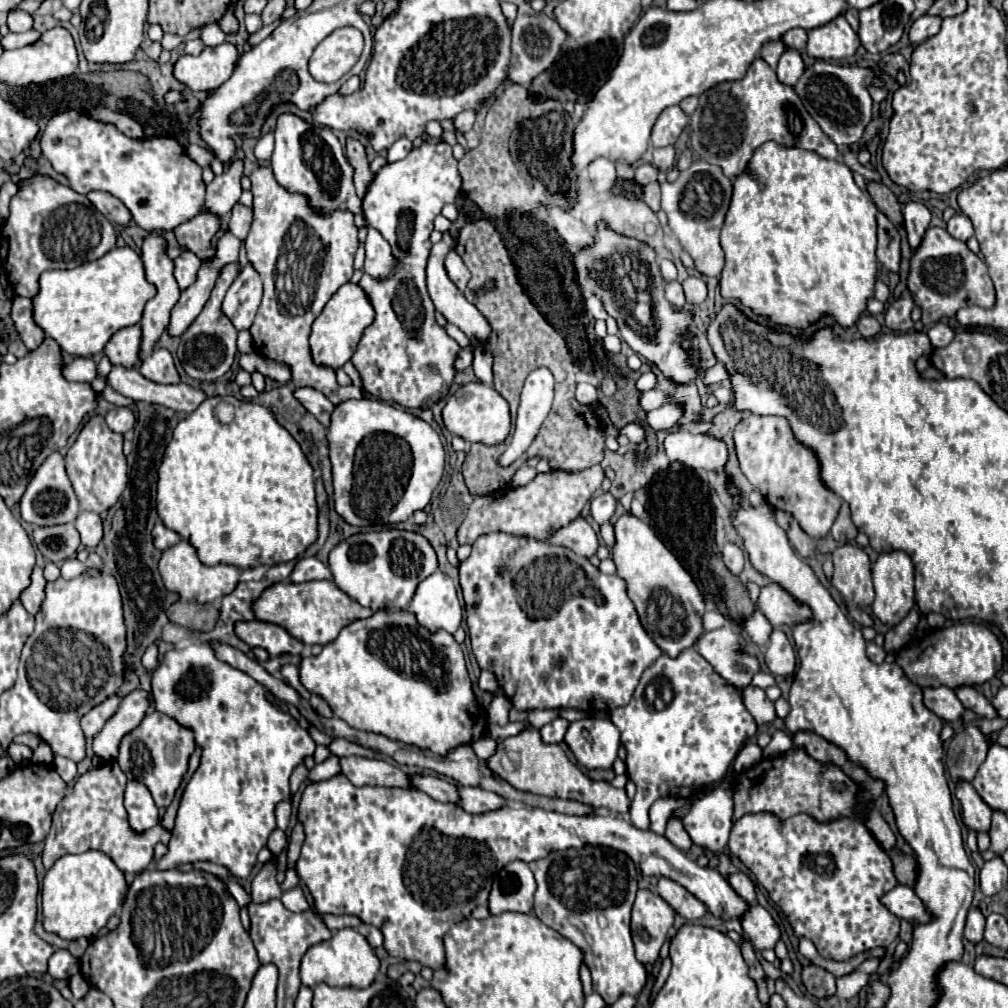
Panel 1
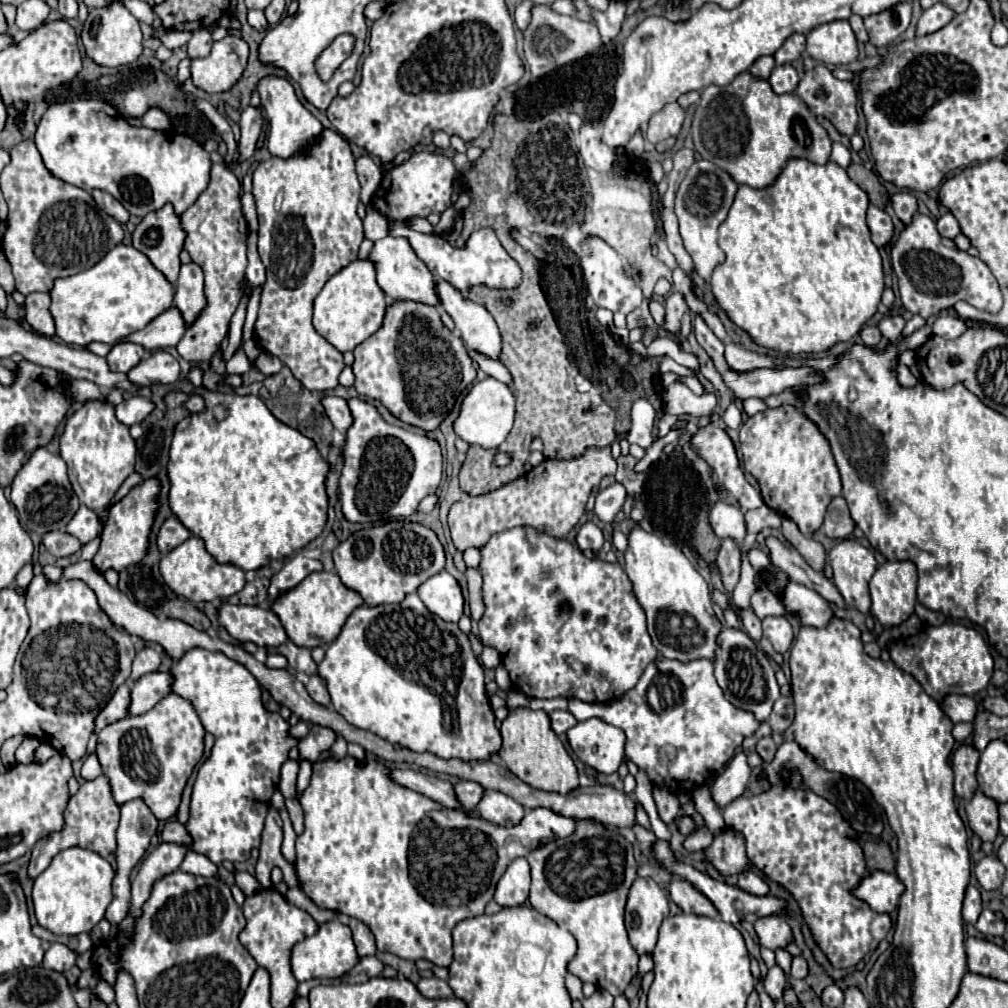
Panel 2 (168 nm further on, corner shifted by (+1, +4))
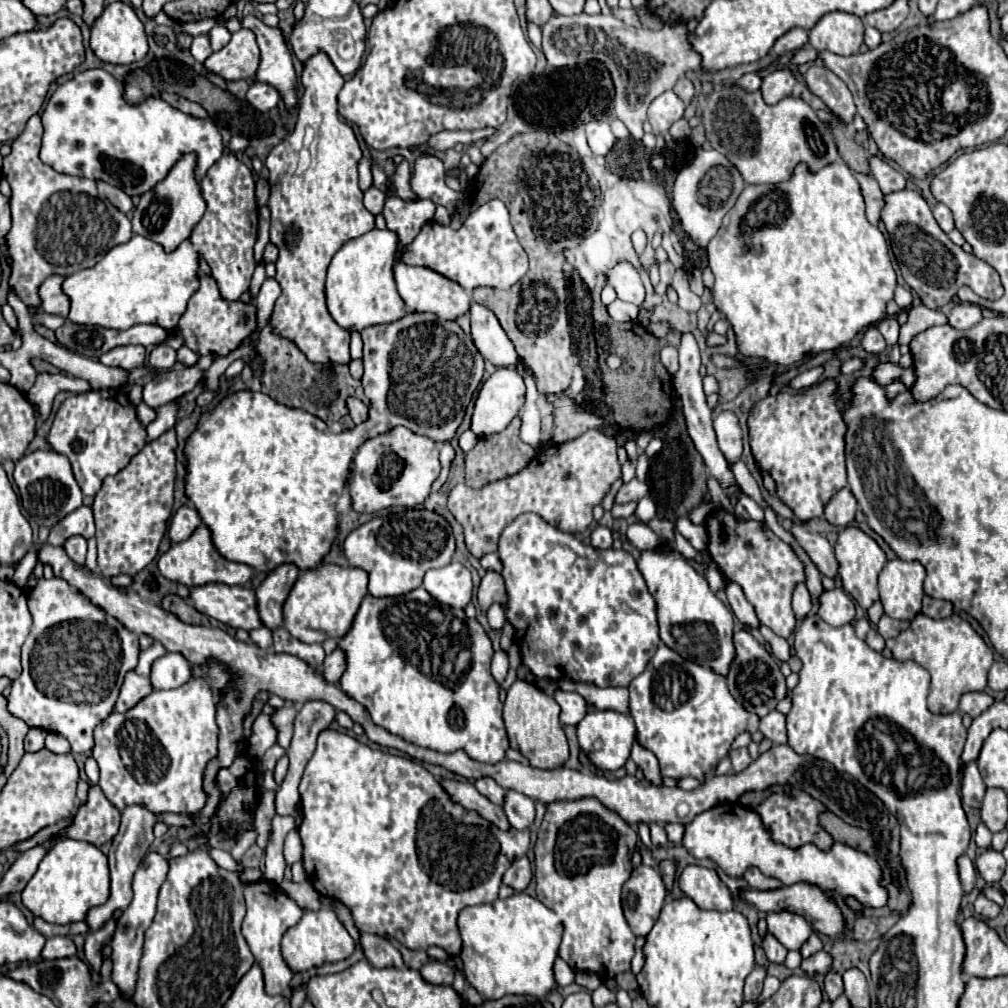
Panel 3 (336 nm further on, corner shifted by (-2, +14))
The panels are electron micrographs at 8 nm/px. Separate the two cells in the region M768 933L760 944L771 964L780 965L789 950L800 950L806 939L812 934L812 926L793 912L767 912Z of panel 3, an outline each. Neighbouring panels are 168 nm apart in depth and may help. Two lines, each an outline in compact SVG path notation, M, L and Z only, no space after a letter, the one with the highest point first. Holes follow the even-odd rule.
M767 912L766 918L768 933L789 950L800 950L806 939L812 934L812 926L793 912Z
M767 933L760 945L766 952L765 955L771 964L780 965L785 961L788 950L772 934Z

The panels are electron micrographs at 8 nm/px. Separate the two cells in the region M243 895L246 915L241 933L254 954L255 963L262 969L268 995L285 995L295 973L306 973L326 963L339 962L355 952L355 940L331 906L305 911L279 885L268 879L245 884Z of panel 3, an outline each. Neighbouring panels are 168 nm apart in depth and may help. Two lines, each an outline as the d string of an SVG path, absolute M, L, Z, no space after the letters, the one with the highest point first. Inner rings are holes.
M268 879L247 883L244 886L246 915L241 924L243 934L249 950L254 954L255 963L260 965L264 975L265 991L268 995L285 995L287 988L291 987L291 981L295 975L288 967L281 953L281 938L292 926L296 926L304 916L297 902L285 894L279 885Z
M331 906L320 907L317 911L306 910L296 926L292 926L281 938L281 953L288 967L294 973L306 973L326 963L335 963L350 957L355 952L355 940L338 919Z

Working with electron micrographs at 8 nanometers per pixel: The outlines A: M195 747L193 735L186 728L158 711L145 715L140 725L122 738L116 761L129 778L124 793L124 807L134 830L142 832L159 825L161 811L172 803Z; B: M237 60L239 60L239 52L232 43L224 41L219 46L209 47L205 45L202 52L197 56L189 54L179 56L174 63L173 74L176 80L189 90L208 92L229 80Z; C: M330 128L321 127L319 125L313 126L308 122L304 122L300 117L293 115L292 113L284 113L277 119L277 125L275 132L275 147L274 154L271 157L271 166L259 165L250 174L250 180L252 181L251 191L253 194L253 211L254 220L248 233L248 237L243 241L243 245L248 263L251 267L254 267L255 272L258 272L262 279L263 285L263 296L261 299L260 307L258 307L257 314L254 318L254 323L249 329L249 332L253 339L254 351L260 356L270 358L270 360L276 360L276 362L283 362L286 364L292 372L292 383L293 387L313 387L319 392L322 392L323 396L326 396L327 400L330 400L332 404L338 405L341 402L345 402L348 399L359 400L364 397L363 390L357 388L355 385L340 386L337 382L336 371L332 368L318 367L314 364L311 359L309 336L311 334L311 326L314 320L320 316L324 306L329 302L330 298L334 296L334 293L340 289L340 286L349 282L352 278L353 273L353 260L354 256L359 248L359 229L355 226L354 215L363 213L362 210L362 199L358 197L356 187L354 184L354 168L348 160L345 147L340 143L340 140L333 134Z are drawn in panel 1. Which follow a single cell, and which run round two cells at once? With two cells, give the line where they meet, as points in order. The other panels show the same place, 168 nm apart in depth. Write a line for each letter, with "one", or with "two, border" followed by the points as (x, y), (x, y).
A: two, border (129, 779), (139, 779), (147, 787), (153, 802), (161, 810)
B: one
C: two, border (271, 166), (273, 177), (287, 191), (301, 194), (320, 214), (345, 210), (353, 215)

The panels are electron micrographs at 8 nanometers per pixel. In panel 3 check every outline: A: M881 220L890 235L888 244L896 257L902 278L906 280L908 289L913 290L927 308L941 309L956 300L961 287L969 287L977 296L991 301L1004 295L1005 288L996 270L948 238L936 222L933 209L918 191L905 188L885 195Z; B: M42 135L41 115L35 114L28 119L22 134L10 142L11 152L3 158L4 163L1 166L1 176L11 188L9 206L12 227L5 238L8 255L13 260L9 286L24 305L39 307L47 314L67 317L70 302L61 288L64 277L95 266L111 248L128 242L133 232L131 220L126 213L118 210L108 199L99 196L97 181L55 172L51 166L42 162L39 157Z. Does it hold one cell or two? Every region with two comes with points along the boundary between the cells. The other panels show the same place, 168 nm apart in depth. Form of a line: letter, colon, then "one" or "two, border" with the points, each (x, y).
A: one
B: two, border (63, 277), (52, 274), (48, 275), (41, 282), (36, 290), (40, 307)

